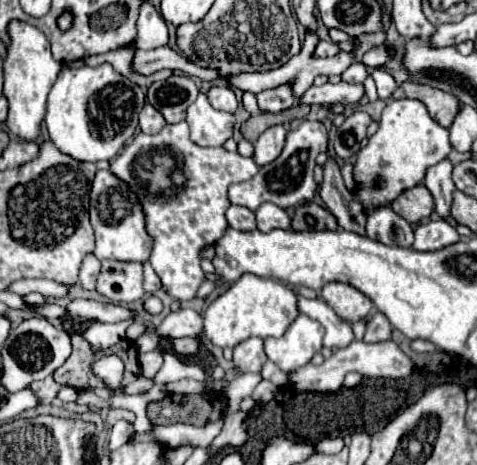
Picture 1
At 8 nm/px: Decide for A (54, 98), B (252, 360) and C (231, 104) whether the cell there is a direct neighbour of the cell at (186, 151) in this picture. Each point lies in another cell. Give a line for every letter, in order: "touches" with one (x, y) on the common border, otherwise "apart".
A: touches (123, 145)
B: apart
C: apart

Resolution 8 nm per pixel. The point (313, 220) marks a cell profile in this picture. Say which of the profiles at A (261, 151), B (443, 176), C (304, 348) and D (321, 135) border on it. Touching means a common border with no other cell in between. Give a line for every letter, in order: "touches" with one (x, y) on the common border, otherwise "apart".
A: apart
B: apart
C: apart
D: touches (301, 203)

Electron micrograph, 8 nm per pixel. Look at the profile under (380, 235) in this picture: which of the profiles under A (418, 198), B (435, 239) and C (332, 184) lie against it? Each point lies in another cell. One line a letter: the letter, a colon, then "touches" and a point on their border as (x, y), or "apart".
A: touches (401, 216)
B: touches (414, 235)
C: touches (365, 223)

